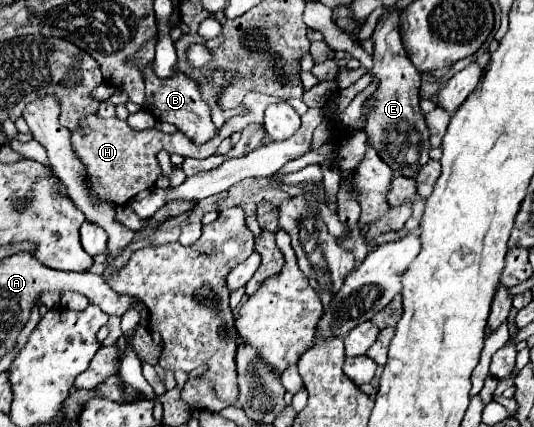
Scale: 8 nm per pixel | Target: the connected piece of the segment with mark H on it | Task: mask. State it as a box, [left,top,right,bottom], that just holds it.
[72,92,282,206]

